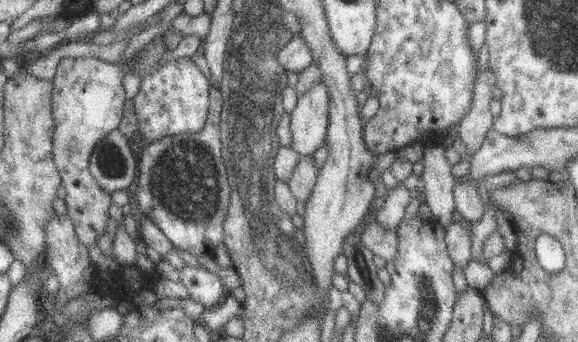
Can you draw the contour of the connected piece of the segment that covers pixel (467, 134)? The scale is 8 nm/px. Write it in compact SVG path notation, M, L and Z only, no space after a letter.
M486 68L478 72L473 89L473 100L469 112L458 124L458 137L466 145L466 157L472 157L484 143L486 134L492 129L494 116L490 112L490 102L494 97L492 89L497 87L494 73Z

